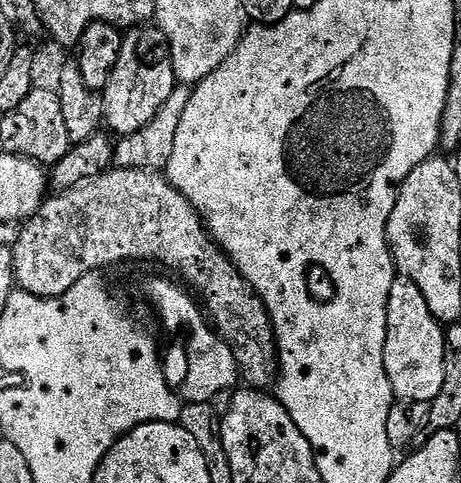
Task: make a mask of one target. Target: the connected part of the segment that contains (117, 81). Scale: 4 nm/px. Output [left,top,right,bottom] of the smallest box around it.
[102,26,178,136]

